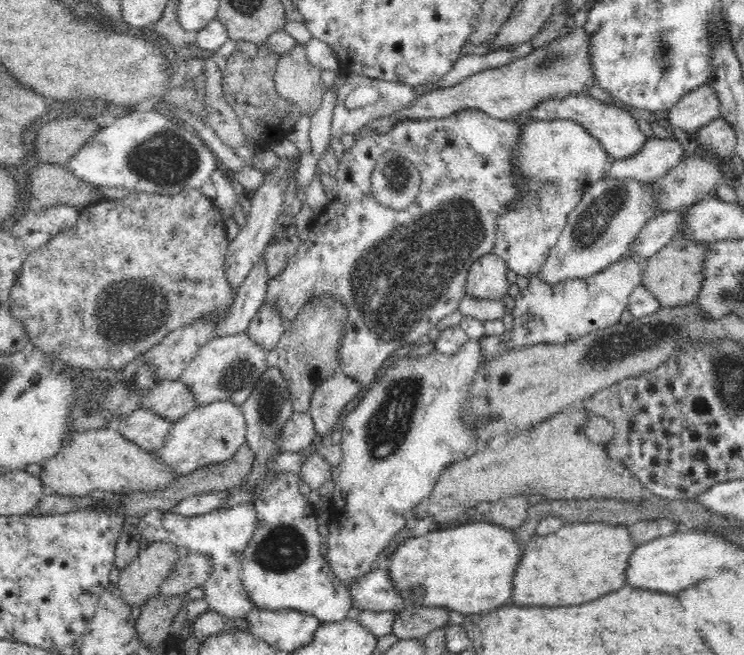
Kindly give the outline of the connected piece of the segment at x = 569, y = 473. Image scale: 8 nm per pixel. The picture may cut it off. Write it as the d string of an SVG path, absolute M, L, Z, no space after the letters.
M583 403L570 406L558 414L538 423L538 426L529 428L517 434L509 440L501 449L492 450L488 446L484 450L477 450L470 458L453 462L447 466L442 474L436 479L433 491L424 500L421 500L411 510L411 515L418 519L432 518L433 522L446 524L456 520L457 516L466 512L479 502L496 502L502 497L530 496L530 494L542 494L546 499L552 500L584 500L590 497L625 500L625 502L636 501L636 496L645 489L645 486L618 461L612 459L607 449L602 444L596 445L588 440L585 433L587 418L593 412L588 410Z

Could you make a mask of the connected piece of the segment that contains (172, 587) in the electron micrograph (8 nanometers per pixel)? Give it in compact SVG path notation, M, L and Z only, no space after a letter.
M190 552L185 557L179 557L179 561L158 586L156 594L187 596L192 588L202 587L212 572L214 572L214 563L210 555Z

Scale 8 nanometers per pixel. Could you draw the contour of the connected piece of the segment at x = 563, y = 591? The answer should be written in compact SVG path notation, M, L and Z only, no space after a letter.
M602 522L563 524L554 534L535 536L523 546L523 553L513 576L510 603L516 606L548 606L548 608L574 606L614 592L622 588L622 584L626 582L624 572L635 548L636 544L632 542L629 527L612 526Z

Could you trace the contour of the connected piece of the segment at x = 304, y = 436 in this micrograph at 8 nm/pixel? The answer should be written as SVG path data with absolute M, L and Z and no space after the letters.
M294 412L276 439L279 452L300 452L314 440L315 424L309 412Z

